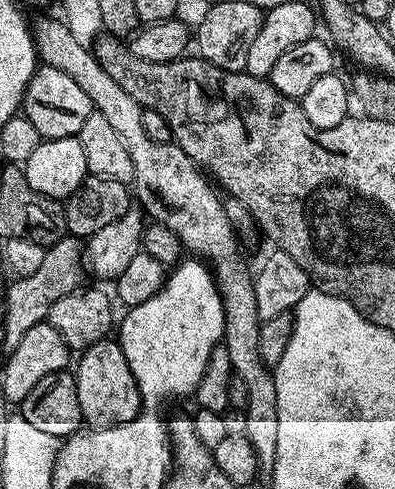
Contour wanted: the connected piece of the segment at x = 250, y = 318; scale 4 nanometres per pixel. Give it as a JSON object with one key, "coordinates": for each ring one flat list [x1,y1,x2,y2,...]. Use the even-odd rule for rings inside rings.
{"coordinates":[[45,16,37,25,32,25,31,31,37,45,38,61,47,66,55,66,55,70,63,70,67,78,72,78,80,86,81,92,91,98,94,109,101,112,107,122,111,122,123,146,127,146,127,154,131,154,133,180,141,183,153,199,149,204,149,212,153,215,150,217,156,223,167,226,167,230,171,230,171,234,175,234,175,238,181,241,182,249,189,251,190,248,193,251,190,253,204,258,211,265,225,319,223,352,229,356,232,375,247,390,247,402,243,409,246,420,244,437,249,440,255,460,257,456,265,470,272,469,275,462,275,442,279,440,273,372,265,369,265,364,257,353,261,348,263,322,255,306,254,277,245,269,245,260,237,249,237,240,220,198,205,185,206,177,179,145,174,142,153,141,144,132,140,122,142,106,97,64,92,51,86,45,75,42,71,30,67,30,60,19,52,20]]}

